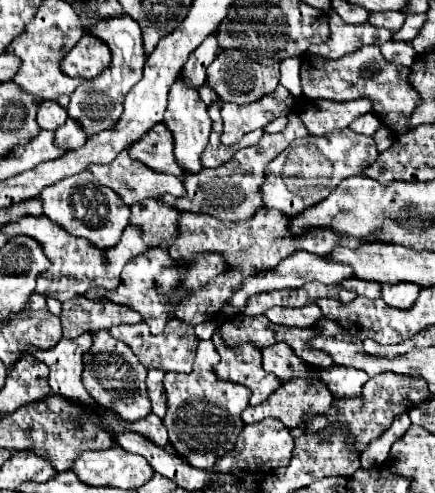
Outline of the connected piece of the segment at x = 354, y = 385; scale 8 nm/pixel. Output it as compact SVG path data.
M334 365L320 369L320 379L334 397L354 397L360 395L360 389L368 381L368 375L354 367Z

